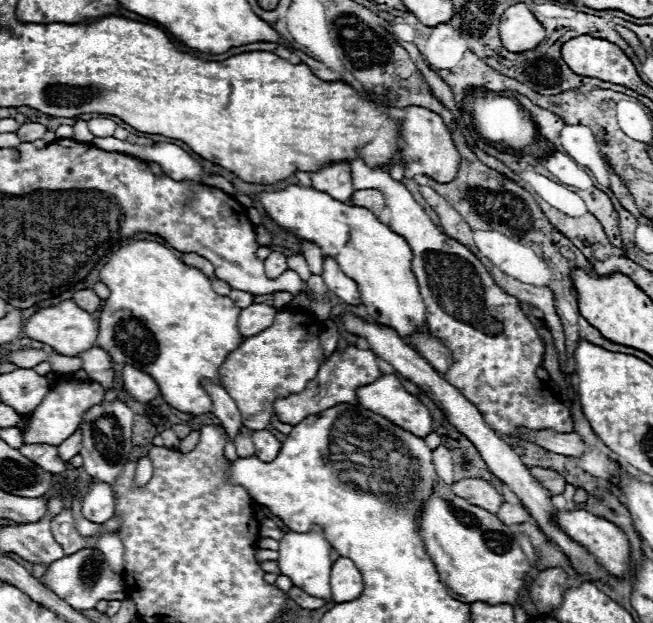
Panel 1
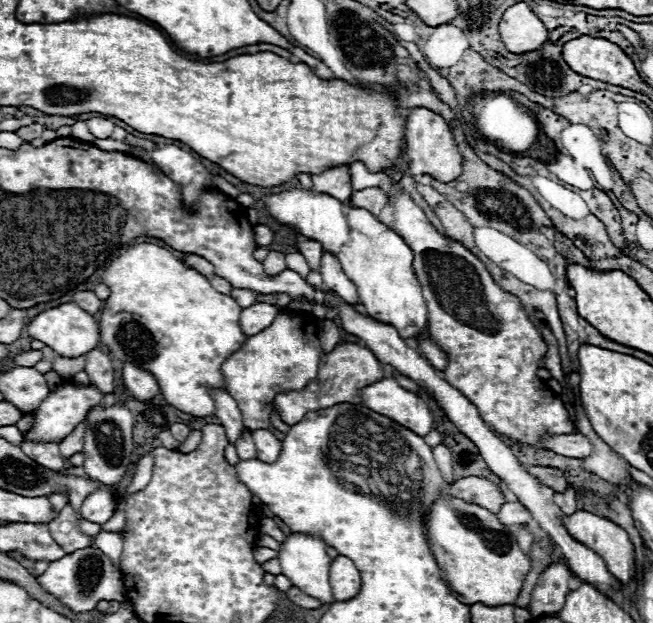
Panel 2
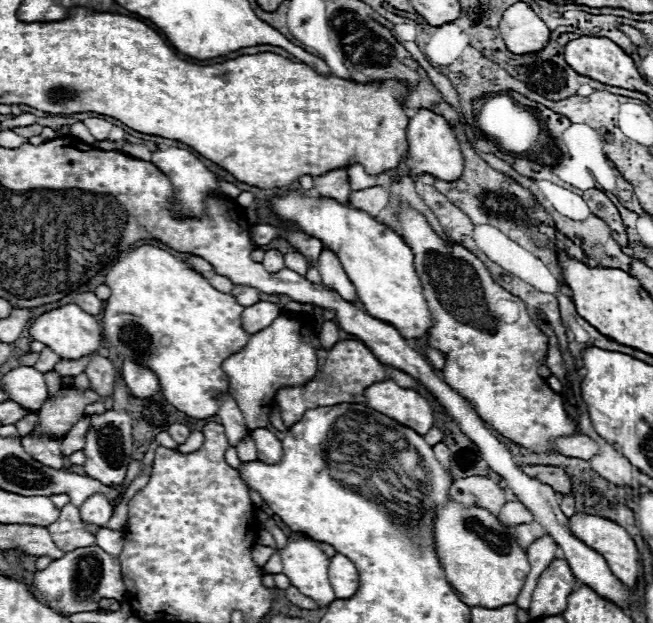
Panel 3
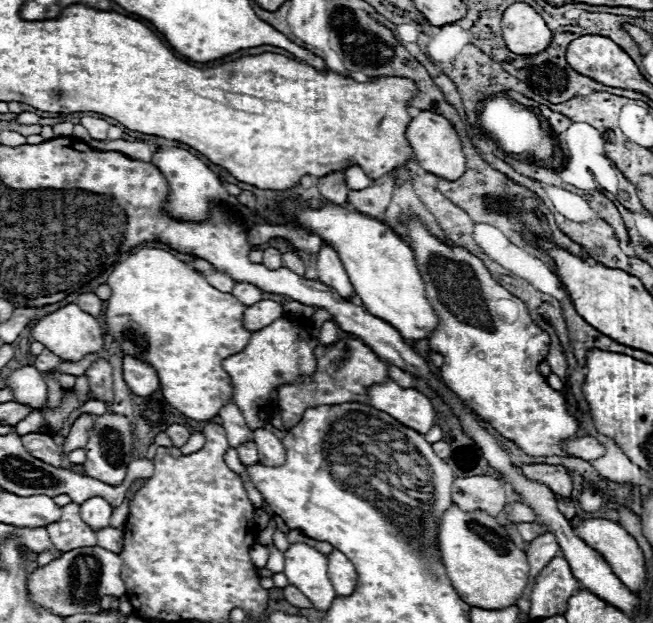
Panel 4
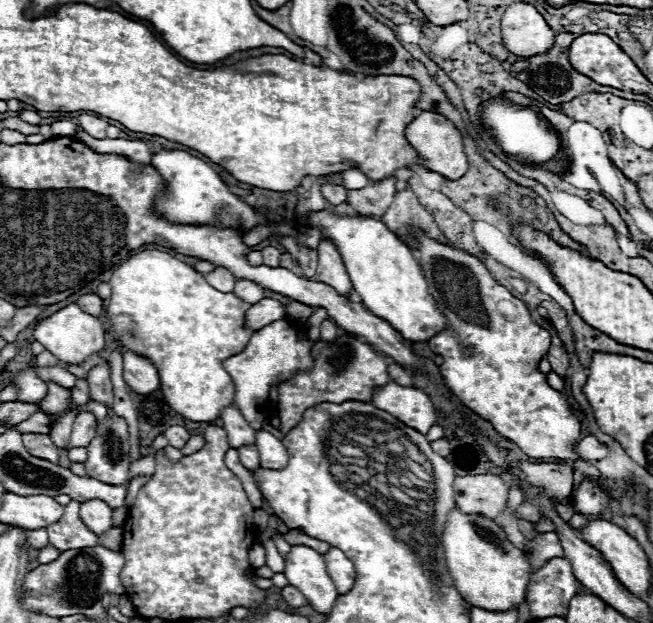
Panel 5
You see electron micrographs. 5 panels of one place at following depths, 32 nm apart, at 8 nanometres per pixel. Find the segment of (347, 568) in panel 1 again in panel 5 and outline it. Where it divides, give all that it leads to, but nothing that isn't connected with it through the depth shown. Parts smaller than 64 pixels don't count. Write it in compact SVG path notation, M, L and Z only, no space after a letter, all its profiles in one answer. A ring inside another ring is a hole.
M330 548L330 552L324 554L324 560L328 566L328 574L336 586L336 592L348 594L354 586L354 580L356 580L356 572L354 572L352 562L338 548Z

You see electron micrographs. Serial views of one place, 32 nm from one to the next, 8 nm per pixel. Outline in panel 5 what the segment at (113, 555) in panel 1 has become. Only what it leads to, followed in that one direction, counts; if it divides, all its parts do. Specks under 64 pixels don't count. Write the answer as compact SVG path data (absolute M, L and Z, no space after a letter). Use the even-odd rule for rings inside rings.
M112 528L112 530L104 532L104 534L100 534L98 542L102 546L108 546L110 550L120 550L120 546L122 546L122 530L120 528Z

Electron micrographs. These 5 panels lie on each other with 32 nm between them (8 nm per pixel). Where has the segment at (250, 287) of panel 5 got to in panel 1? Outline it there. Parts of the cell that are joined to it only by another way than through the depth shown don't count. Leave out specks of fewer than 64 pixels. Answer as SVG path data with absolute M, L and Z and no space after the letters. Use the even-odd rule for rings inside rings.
M230 290L228 296L230 296L230 298L236 302L236 306L240 306L240 308L250 306L250 304L254 302L254 296L248 294L248 292L242 292L242 290Z

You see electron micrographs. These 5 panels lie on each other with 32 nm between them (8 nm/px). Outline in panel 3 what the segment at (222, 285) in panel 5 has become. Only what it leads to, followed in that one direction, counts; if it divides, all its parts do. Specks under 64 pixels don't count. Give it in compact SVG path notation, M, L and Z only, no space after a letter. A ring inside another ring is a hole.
M214 274L214 276L210 278L210 284L212 284L216 290L224 292L224 294L230 294L230 292L232 292L232 288L234 288L234 284L232 284L228 278L218 276L218 274Z

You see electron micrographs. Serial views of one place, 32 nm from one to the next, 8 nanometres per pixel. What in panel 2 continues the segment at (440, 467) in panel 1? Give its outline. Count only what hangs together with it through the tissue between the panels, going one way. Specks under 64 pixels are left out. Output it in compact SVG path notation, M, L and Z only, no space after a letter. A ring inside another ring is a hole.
M444 444L436 446L436 448L434 448L434 460L436 460L436 464L438 464L438 470L440 470L440 474L444 476L444 480L446 480L448 484L452 484L454 479L453 458L451 451L448 450Z

